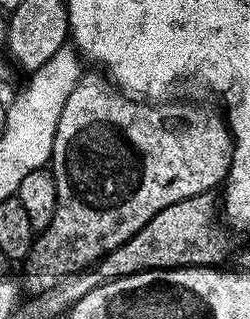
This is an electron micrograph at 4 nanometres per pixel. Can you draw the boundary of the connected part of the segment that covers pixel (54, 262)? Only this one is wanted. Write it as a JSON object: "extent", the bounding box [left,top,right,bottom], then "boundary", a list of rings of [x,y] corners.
{"extent":[22,73,232,295],"boundary":[[[96,73],[81,76],[58,119],[50,162],[58,187],[58,207],[50,227],[39,230],[33,240],[32,253],[23,266],[22,285],[32,295],[50,291],[62,278],[93,268],[114,247],[142,231],[170,203],[215,190],[215,185],[217,188],[227,178],[232,162],[232,135],[221,114],[219,117],[208,109],[199,109],[196,103],[145,103],[117,91],[111,81]]]}

